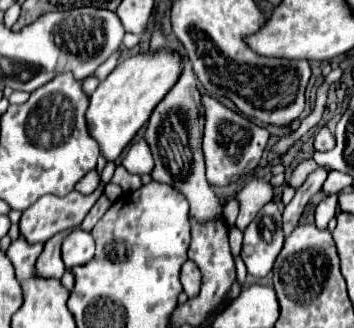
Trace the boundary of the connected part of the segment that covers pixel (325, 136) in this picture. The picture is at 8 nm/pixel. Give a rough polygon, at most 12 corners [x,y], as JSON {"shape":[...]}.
{"shape":[[322,126],[314,148],[334,148],[334,134]]}

